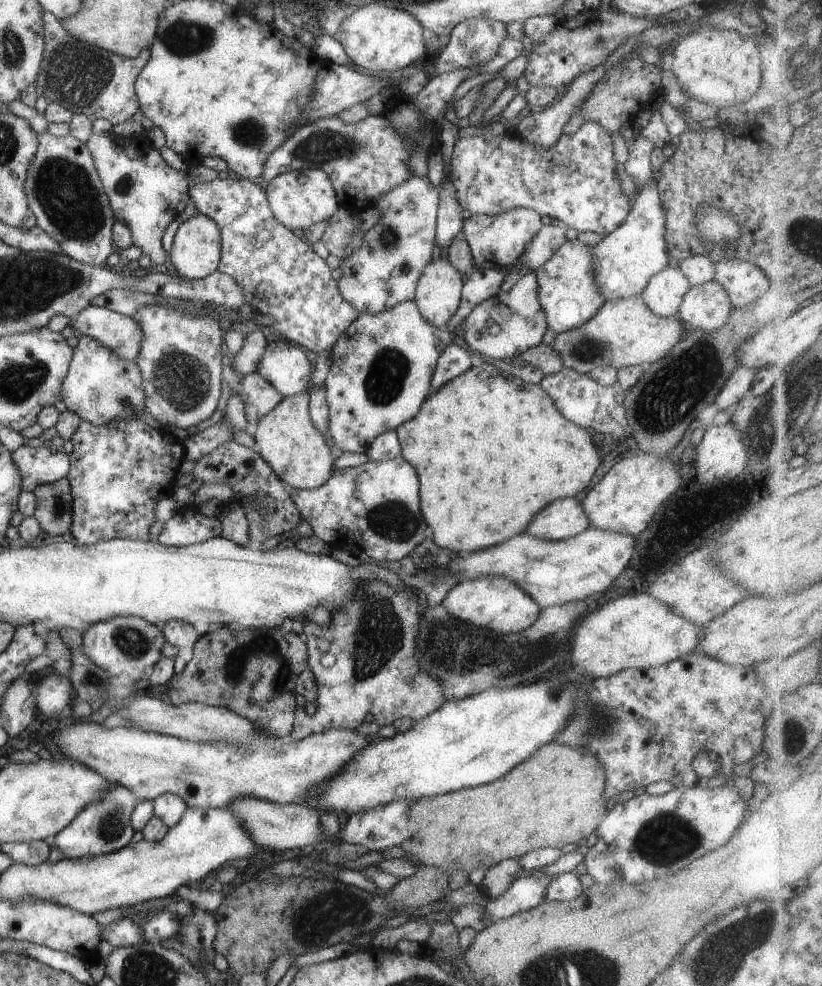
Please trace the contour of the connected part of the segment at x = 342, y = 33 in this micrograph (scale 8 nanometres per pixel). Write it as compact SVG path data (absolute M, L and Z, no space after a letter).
M379 2L354 10L341 21L335 38L341 43L348 60L359 70L376 74L383 70L404 69L424 54L426 31L408 12Z

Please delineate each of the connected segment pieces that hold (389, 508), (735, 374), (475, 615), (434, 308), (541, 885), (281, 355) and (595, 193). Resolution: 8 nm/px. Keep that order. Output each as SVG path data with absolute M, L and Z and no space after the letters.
M400 454L391 460L368 460L356 467L334 469L329 480L317 488L294 489L281 484L312 528L313 538L347 548L357 558L399 560L425 538L428 524L421 516L418 476Z
M737 365L736 369L724 380L722 387L714 396L714 405L718 410L733 406L741 400L749 385L753 382L754 368Z
M479 576L475 580L464 580L453 585L440 602L455 619L474 627L486 628L499 634L516 633L525 630L535 622L540 608L512 581L504 577Z
M431 259L421 271L415 287L414 298L421 316L435 328L445 328L449 317L457 310L463 282L461 273L453 268L448 259Z
M541 871L528 873L526 876L516 878L505 892L497 898L485 903L484 911L491 923L503 920L516 912L526 911L537 906L546 898L546 886L551 876Z
M277 340L266 344L255 373L282 397L293 396L309 387L311 364L300 348Z
M586 120L572 135L562 132L547 148L531 144L516 133L493 136L489 140L481 136L461 137L454 142L450 155L450 181L455 187L456 201L471 215L496 215L523 207L534 210L539 216L557 218L565 228L609 234L627 216L632 198L624 196L619 187L609 136L610 132L598 122Z

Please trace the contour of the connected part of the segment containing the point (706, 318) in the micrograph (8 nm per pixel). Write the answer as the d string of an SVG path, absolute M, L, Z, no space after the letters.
M711 280L689 287L681 298L675 317L686 329L711 332L725 324L731 309L725 289Z

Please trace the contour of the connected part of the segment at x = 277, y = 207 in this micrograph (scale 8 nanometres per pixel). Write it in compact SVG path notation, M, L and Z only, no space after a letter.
M295 169L284 172L271 178L262 187L273 218L290 231L305 230L312 224L327 220L340 203L330 178L321 169Z

